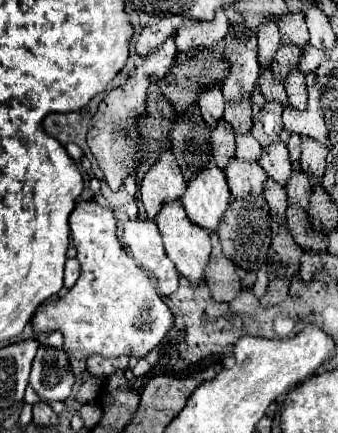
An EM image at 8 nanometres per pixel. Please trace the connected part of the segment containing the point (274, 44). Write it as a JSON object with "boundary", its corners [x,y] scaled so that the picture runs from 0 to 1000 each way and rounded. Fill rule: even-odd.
{"boundary":[[[784,48],[778,62],[766,62],[760,104],[766,104],[760,141],[766,141],[772,159],[790,159],[790,155],[808,145],[814,122],[820,122],[825,104],[831,104],[831,85],[825,85],[825,62],[820,62],[820,53]]]}

